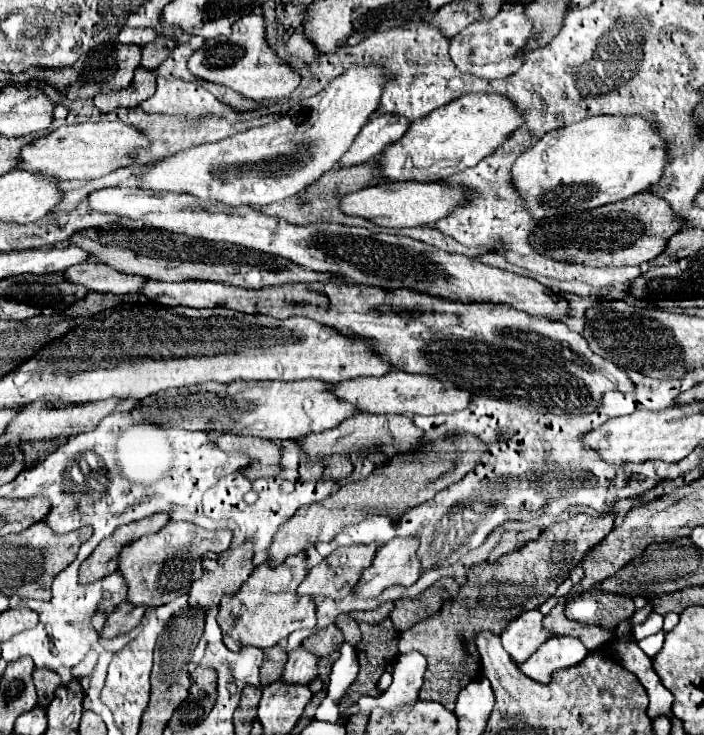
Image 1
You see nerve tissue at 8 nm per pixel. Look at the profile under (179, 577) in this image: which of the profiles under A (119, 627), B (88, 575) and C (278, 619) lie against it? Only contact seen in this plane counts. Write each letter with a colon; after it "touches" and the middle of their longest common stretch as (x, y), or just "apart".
A: touches (136, 604)
B: touches (136, 540)
C: apart

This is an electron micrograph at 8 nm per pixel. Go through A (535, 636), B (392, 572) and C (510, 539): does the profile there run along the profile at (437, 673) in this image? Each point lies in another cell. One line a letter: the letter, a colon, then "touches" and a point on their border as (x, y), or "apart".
A: touches (517, 616)
B: apart
C: touches (501, 556)

